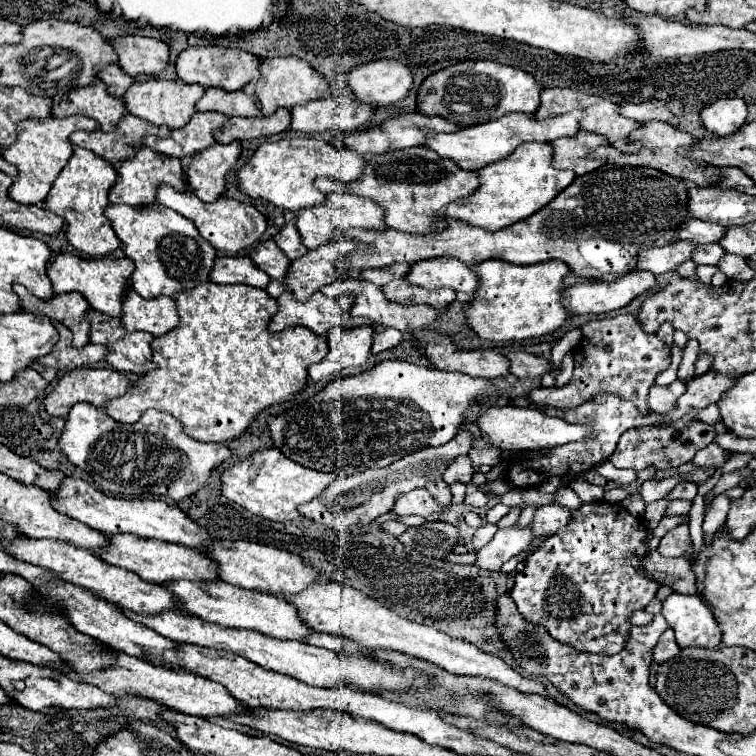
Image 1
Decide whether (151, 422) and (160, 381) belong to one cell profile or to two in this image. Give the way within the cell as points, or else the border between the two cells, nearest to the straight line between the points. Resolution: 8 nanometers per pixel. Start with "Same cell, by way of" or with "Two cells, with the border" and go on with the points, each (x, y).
Two cells, with the border (105, 408), (106, 413), (112, 419), (127, 424), (137, 423), (148, 409), (154, 408), (158, 411), (169, 413), (183, 425), (184, 433), (202, 442)

